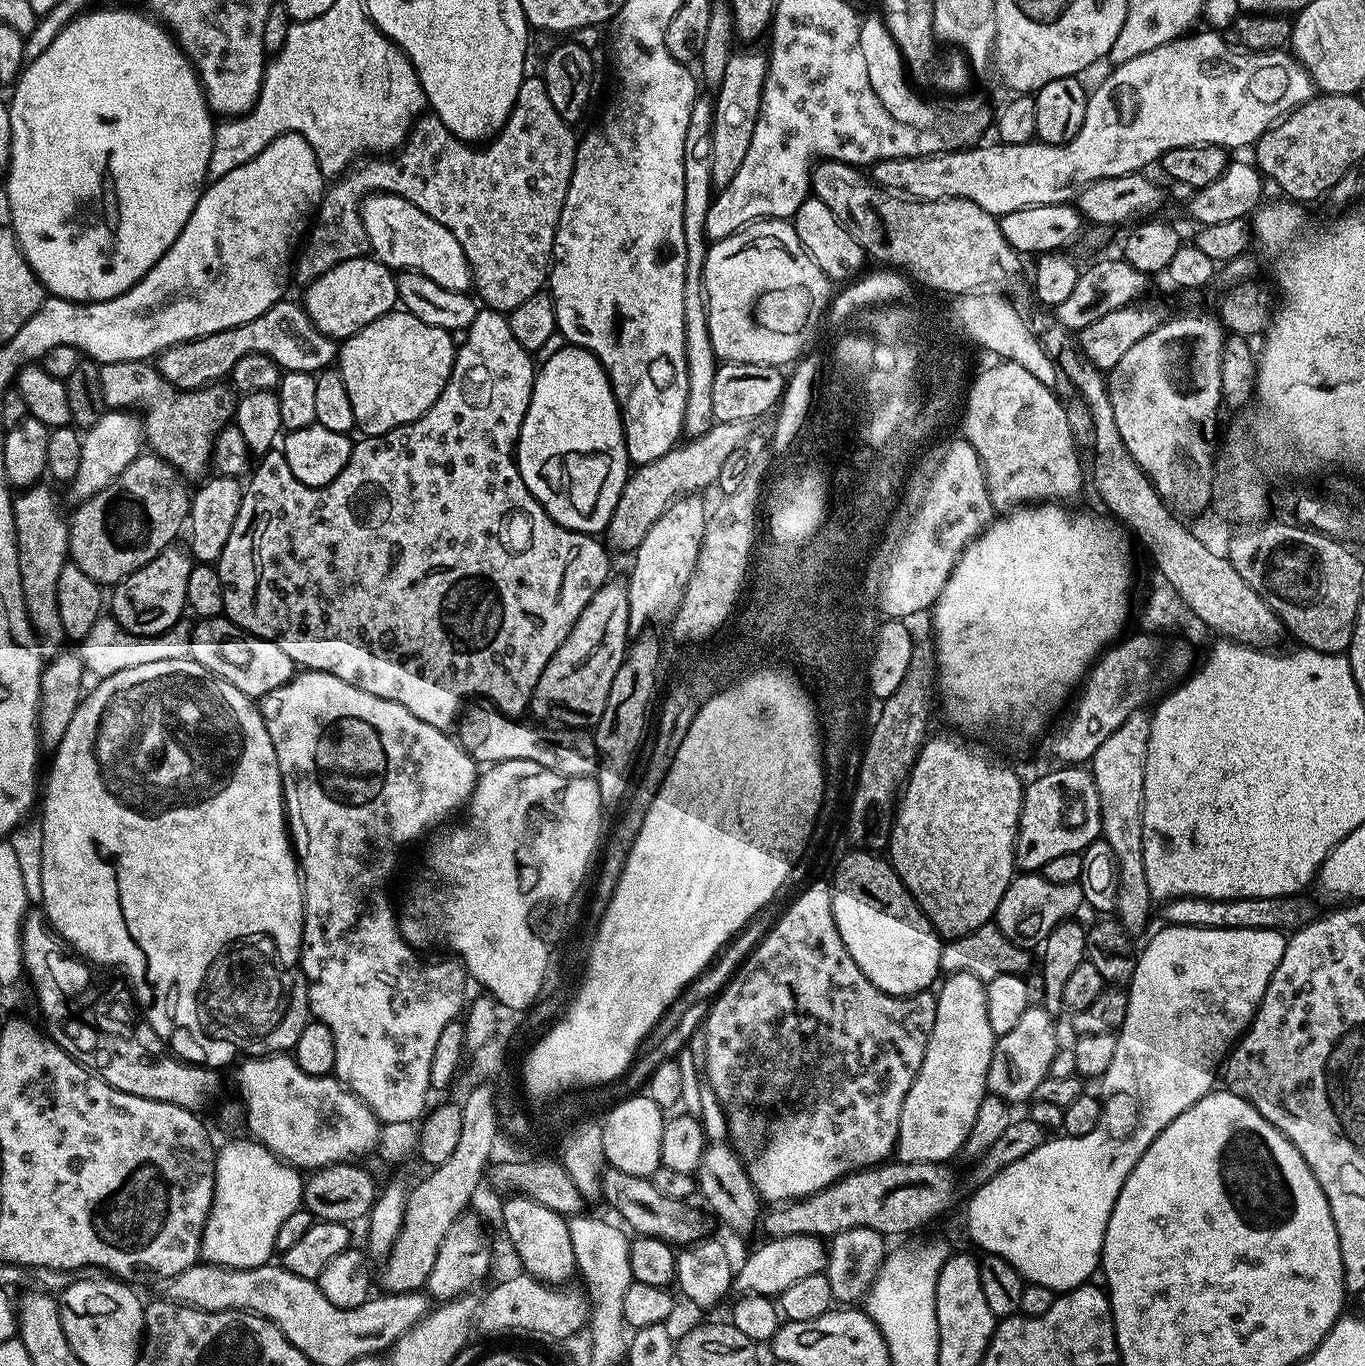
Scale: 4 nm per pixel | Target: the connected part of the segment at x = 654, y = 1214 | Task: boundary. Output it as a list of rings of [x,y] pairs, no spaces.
[[[608,1166],[600,1176],[600,1190],[603,1203],[606,1202],[610,1207],[616,1208],[617,1214],[621,1216],[619,1219],[633,1233],[657,1236],[660,1240],[667,1240],[676,1246],[687,1246],[705,1239],[705,1213],[700,1213],[696,1208],[687,1208],[689,1205],[683,1200],[671,1200],[669,1196],[663,1196],[653,1186],[649,1177],[626,1174],[622,1170]]]

